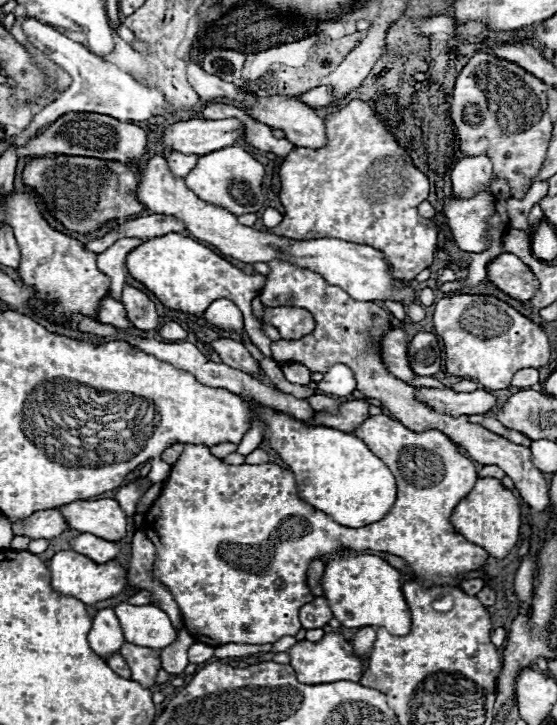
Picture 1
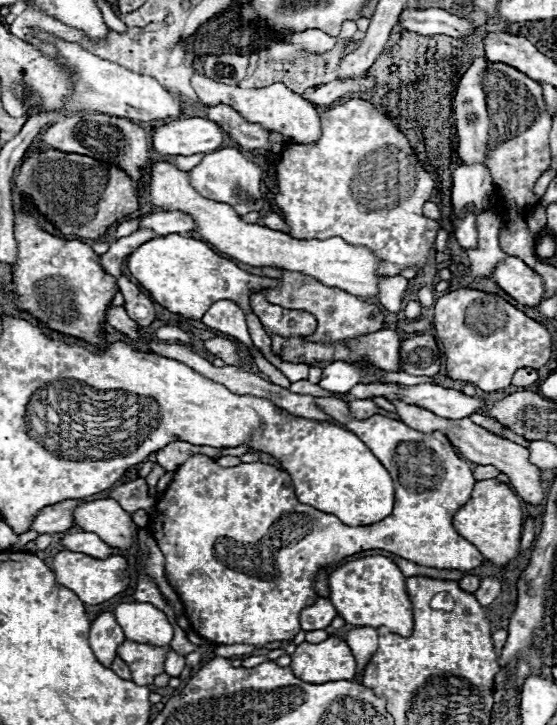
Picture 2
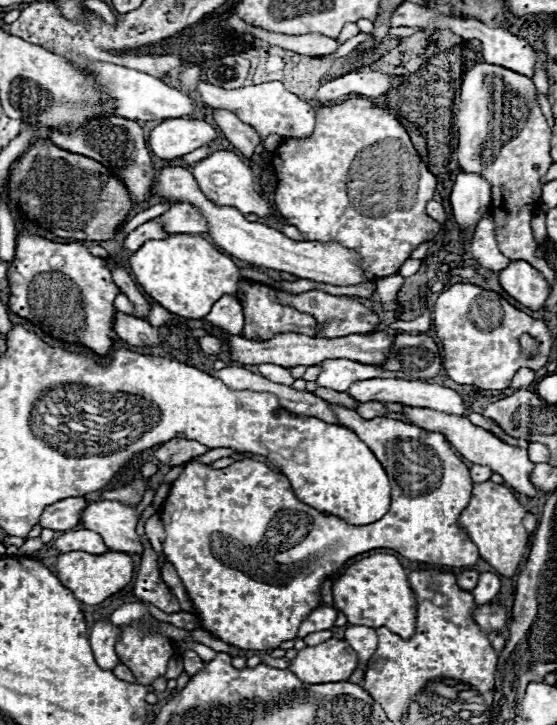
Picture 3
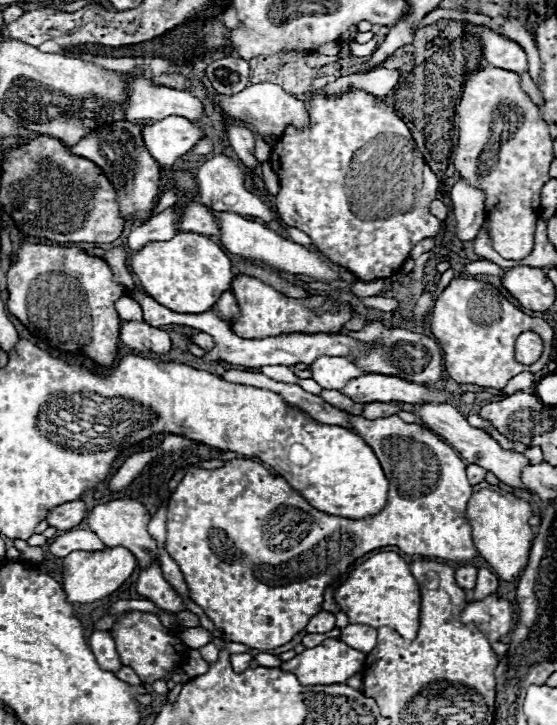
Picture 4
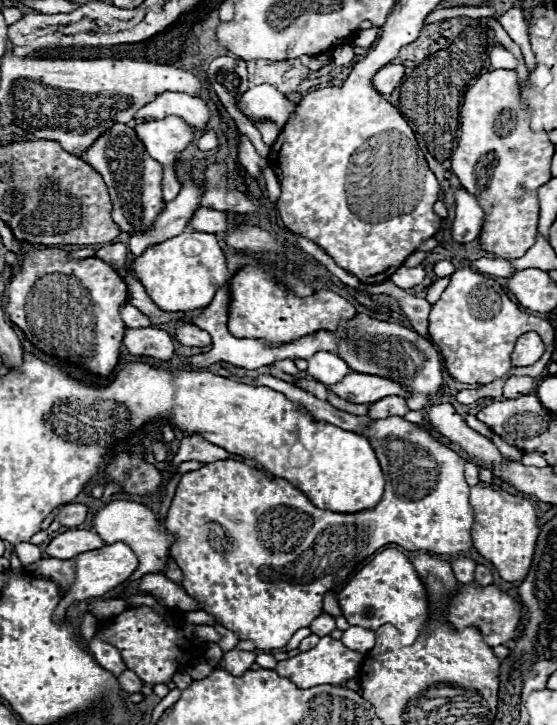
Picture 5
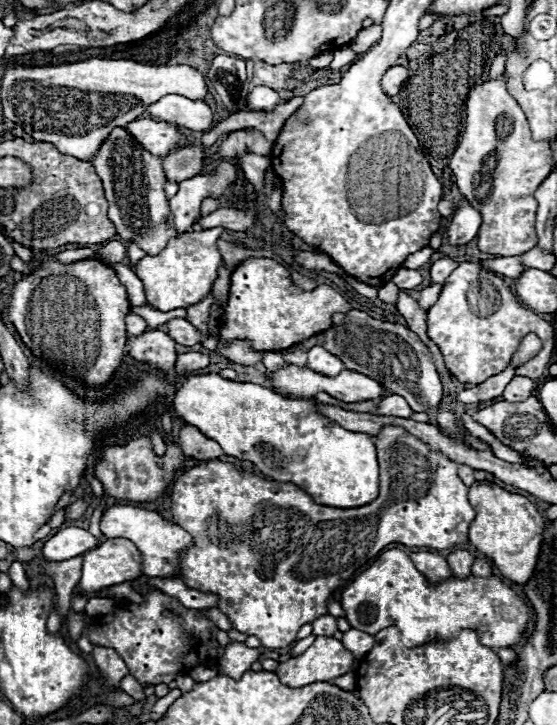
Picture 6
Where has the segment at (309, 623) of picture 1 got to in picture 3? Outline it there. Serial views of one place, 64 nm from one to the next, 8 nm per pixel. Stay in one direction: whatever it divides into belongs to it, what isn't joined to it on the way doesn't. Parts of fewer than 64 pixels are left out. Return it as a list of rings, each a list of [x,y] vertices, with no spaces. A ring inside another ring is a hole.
[[[320,604],[314,612],[310,612],[310,614],[302,620],[298,636],[300,636],[300,638],[304,638],[304,636],[308,636],[308,634],[312,634],[312,632],[332,628],[332,626],[334,626],[336,616],[338,616],[338,610],[336,610],[336,608],[326,606],[326,604]]]

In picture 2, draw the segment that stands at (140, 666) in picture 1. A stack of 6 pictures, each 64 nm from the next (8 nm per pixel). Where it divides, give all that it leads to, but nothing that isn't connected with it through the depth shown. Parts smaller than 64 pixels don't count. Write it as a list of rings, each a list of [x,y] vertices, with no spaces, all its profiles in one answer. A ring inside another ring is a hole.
[[[124,640],[118,646],[118,656],[130,666],[132,680],[140,686],[150,686],[158,674],[164,672],[168,646],[152,646],[138,644],[132,640]]]

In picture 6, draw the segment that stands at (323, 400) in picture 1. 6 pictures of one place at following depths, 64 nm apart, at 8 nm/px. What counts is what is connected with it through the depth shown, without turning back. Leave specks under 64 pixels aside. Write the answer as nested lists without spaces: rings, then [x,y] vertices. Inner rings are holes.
[[[390,424],[390,426],[382,428],[382,432],[378,432],[374,436],[374,444],[376,444],[378,462],[380,462],[380,494],[378,494],[378,498],[374,502],[370,502],[366,506],[360,506],[360,508],[348,508],[348,510],[314,504],[314,500],[304,490],[300,490],[296,484],[292,484],[292,482],[266,480],[266,478],[262,478],[258,474],[244,472],[238,466],[222,462],[222,460],[210,460],[206,464],[200,464],[196,468],[190,468],[184,474],[180,474],[176,478],[176,482],[174,482],[172,508],[170,510],[172,510],[172,522],[176,526],[184,528],[186,532],[190,532],[190,536],[192,536],[192,546],[180,552],[180,574],[182,574],[184,584],[188,588],[192,588],[192,590],[218,596],[218,610],[228,616],[228,620],[234,626],[234,630],[238,630],[238,632],[242,632],[246,636],[258,636],[260,644],[264,648],[284,648],[284,646],[294,642],[296,632],[304,624],[310,624],[318,616],[328,614],[326,602],[330,600],[330,596],[336,590],[340,590],[352,578],[352,574],[358,570],[360,564],[366,564],[368,560],[372,560],[386,544],[400,542],[400,544],[410,546],[410,548],[426,546],[426,548],[432,548],[432,550],[438,550],[438,552],[454,548],[454,546],[460,546],[460,544],[466,544],[468,542],[468,528],[470,528],[470,522],[474,520],[474,508],[468,502],[468,486],[458,476],[460,464],[456,460],[450,460],[446,454],[442,454],[438,450],[432,450],[426,442],[418,440],[416,436],[410,436],[410,432],[406,432],[402,426],[392,426]]]

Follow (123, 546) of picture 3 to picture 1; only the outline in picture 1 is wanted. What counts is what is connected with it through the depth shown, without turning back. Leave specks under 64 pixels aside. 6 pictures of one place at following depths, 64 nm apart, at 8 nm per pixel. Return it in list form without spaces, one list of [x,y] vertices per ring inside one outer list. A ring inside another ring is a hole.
[[[74,500],[58,510],[70,530],[90,532],[112,542],[126,538],[126,514],[116,500]]]

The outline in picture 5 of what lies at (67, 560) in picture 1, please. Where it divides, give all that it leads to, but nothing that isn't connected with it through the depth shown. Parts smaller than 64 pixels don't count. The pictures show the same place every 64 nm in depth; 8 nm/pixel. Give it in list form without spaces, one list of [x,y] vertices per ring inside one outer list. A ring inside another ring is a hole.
[[[116,542],[110,546],[104,546],[100,550],[90,550],[90,552],[82,552],[78,556],[72,558],[74,560],[74,582],[68,588],[66,596],[62,598],[60,606],[62,610],[66,610],[72,602],[80,602],[80,600],[90,600],[90,598],[100,598],[104,594],[108,594],[112,588],[116,588],[118,584],[122,584],[136,568],[138,568],[138,558],[132,552],[132,548],[124,542]]]

